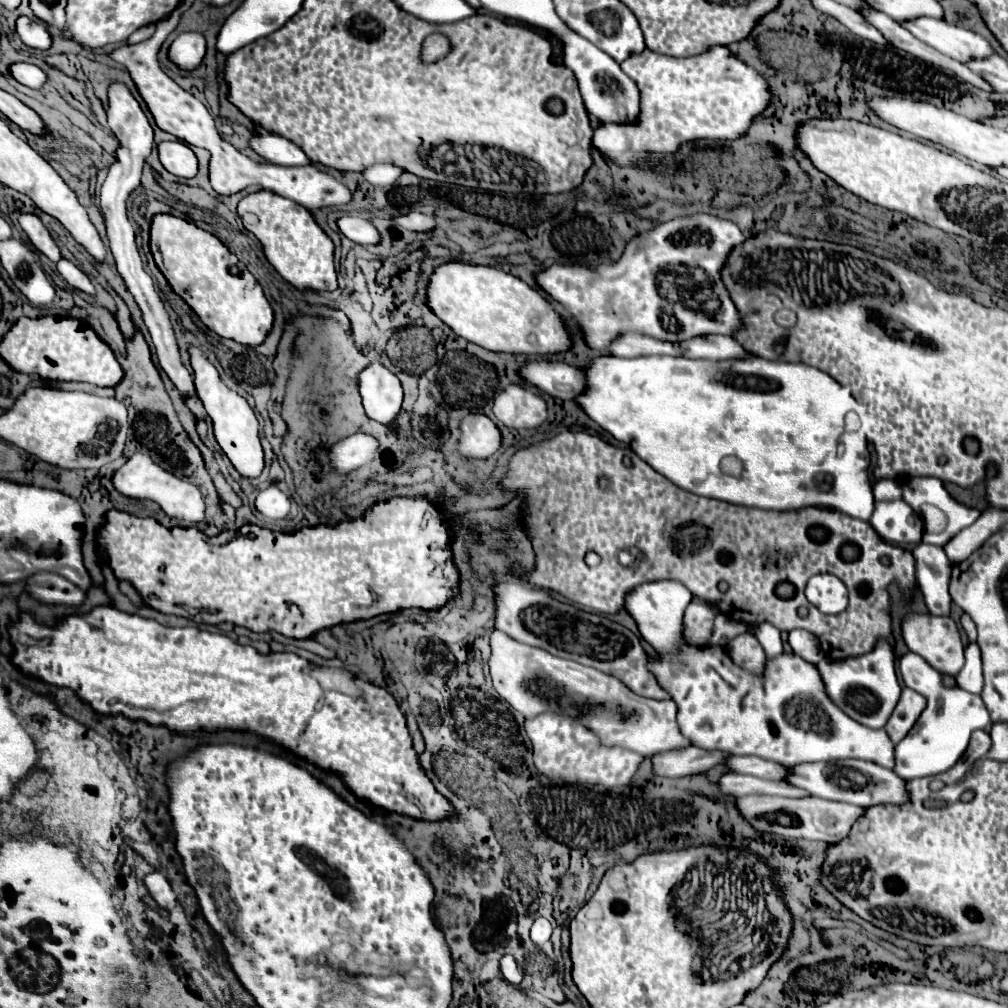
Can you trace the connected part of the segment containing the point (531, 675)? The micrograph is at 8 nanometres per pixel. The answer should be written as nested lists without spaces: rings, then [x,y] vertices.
[[[492,631],[490,647],[492,655],[488,665],[494,689],[528,719],[544,711],[570,715],[592,729],[604,745],[634,749],[644,757],[652,757],[658,751],[690,745],[676,725],[676,705],[672,699],[656,701],[638,697],[612,675],[584,667],[576,661],[554,657],[544,649],[512,641],[512,637],[502,631]]]

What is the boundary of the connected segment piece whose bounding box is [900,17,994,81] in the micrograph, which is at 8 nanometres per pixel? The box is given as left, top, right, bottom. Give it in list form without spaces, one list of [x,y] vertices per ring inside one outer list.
[[[918,17],[916,21],[900,21],[900,25],[904,29],[908,29],[922,43],[926,43],[926,45],[938,49],[940,53],[944,53],[944,57],[958,61],[960,67],[956,69],[956,73],[952,69],[944,69],[944,71],[950,71],[960,81],[964,81],[966,77],[970,77],[973,73],[966,67],[968,59],[972,59],[972,57],[984,59],[984,57],[994,53],[994,49],[990,47],[990,43],[984,37],[980,37],[978,33],[968,31],[964,27],[950,25],[944,19]]]

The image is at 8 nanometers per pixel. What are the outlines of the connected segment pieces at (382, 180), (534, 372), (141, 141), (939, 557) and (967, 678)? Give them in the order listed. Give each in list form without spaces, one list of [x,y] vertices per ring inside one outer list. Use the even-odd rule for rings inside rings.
[[[372,165],[362,175],[372,185],[392,185],[402,175],[402,169],[398,169],[394,165]]]
[[[534,361],[520,365],[520,377],[538,387],[540,391],[558,397],[558,399],[574,399],[584,389],[584,373],[578,367],[572,367],[562,361]]]
[[[112,83],[110,89],[108,89],[108,97],[110,97],[108,127],[112,129],[112,133],[120,141],[120,147],[116,151],[116,163],[110,165],[110,173],[108,173],[108,177],[106,177],[104,185],[102,185],[102,191],[100,191],[100,209],[102,209],[104,221],[106,221],[110,249],[112,249],[112,255],[116,259],[120,277],[124,279],[128,291],[132,293],[132,297],[136,299],[136,303],[138,303],[138,307],[142,311],[144,323],[146,323],[146,327],[148,327],[148,331],[152,335],[152,343],[156,347],[160,367],[166,371],[170,381],[176,385],[176,389],[184,397],[192,397],[194,395],[192,375],[188,373],[188,369],[184,367],[184,363],[180,359],[180,347],[176,343],[172,321],[168,317],[168,311],[164,309],[160,293],[154,289],[154,283],[152,283],[150,275],[142,267],[142,259],[138,255],[138,247],[136,247],[136,241],[134,241],[134,231],[132,231],[132,225],[130,225],[130,221],[126,217],[126,199],[128,199],[130,191],[134,191],[140,185],[142,167],[146,163],[146,157],[152,151],[152,127],[150,127],[144,111],[140,109],[138,101],[130,95],[130,91],[126,89],[124,83]]]
[[[918,545],[914,551],[916,559],[916,581],[920,585],[926,607],[932,615],[950,617],[950,595],[948,595],[948,581],[950,581],[950,567],[943,547],[936,545]]]
[[[970,643],[966,647],[966,665],[960,671],[960,675],[956,677],[956,683],[970,691],[970,693],[980,693],[984,685],[984,677],[982,670],[982,659],[980,659],[980,647],[978,643]]]

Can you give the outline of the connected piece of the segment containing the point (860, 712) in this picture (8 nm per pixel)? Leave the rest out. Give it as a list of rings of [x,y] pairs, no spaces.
[[[878,639],[874,649],[870,653],[858,655],[858,657],[848,657],[844,661],[828,661],[822,659],[818,663],[820,675],[824,679],[826,685],[826,693],[828,697],[854,721],[870,727],[870,729],[882,729],[894,707],[900,701],[900,683],[896,677],[896,665],[894,665],[896,657],[892,651],[892,645],[888,639]]]

